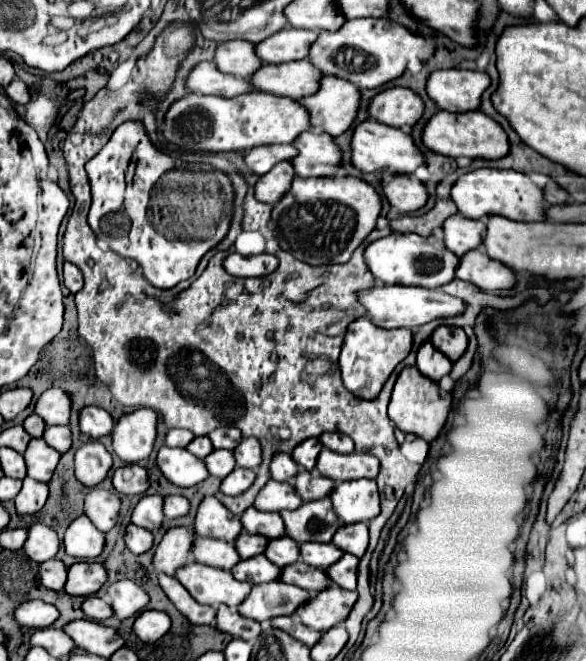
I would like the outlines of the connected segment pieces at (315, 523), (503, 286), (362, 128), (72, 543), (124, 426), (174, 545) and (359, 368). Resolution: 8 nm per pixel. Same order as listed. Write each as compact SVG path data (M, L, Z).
M329 497L303 503L299 511L283 511L281 517L285 521L287 535L297 543L331 543L335 531L343 525L333 511Z
M475 249L461 257L457 267L457 279L475 283L481 291L491 295L515 295L515 273L511 267L491 259L481 249Z
M367 119L365 123L357 125L353 133L353 165L363 173L413 173L417 167L425 165L425 157L421 149L413 143L411 135L403 133L401 129Z
M87 515L77 517L65 531L65 551L77 559L95 559L105 549L105 533L101 533Z
M137 409L135 413L123 415L115 423L113 433L111 433L113 435L113 449L123 463L139 463L151 455L153 445L155 445L155 437L157 437L157 421L159 421L159 415L153 409Z
M191 527L169 529L155 549L155 557L153 557L155 569L173 577L177 569L189 563L193 539L195 539L195 531Z
M369 317L357 319L347 329L345 343L343 343L341 357L339 357L343 385L361 399L375 399L381 393L393 369L409 355L411 347L413 347L411 329L383 329L383 327L373 325Z

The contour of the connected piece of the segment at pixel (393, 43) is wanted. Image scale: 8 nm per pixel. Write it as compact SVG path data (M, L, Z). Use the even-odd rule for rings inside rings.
M351 19L335 31L319 33L319 39L311 45L309 61L323 71L355 83L359 89L377 89L389 81L399 79L413 59L427 65L435 55L435 43L411 33L407 27L391 19Z

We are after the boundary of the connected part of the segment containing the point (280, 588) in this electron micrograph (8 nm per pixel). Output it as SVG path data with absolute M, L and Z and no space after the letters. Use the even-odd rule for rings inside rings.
M263 583L251 589L251 595L239 605L243 617L267 623L279 615L293 615L301 605L311 601L311 593L287 583Z

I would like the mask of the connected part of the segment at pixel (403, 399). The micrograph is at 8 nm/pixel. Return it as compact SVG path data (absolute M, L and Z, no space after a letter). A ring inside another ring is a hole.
M407 367L397 377L397 383L389 401L389 419L403 433L413 433L425 439L427 443L431 443L439 437L441 429L445 427L451 405L453 405L453 399L449 393L443 393L437 383L431 383L427 377L419 375L417 367Z

